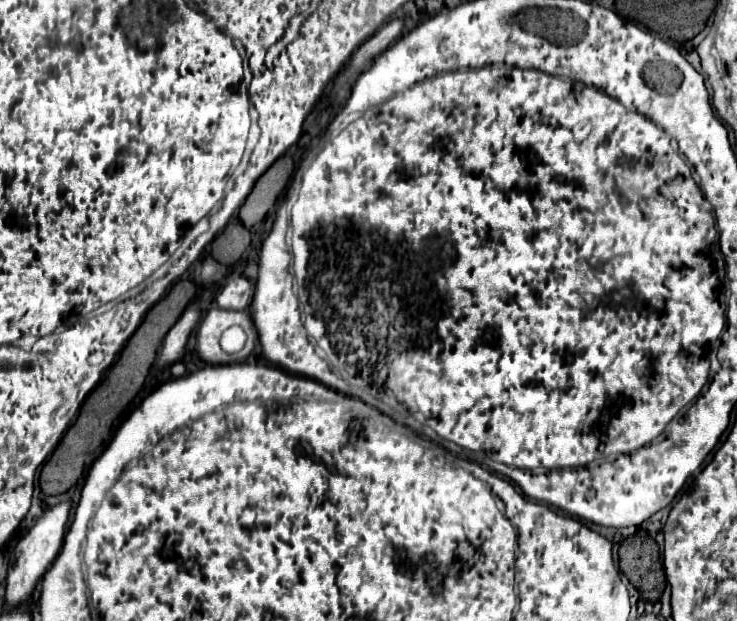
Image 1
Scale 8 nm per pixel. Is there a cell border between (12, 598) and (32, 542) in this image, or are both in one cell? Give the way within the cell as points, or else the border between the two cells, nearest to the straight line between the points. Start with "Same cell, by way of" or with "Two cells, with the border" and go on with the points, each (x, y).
Same cell, by way of (24, 590)

